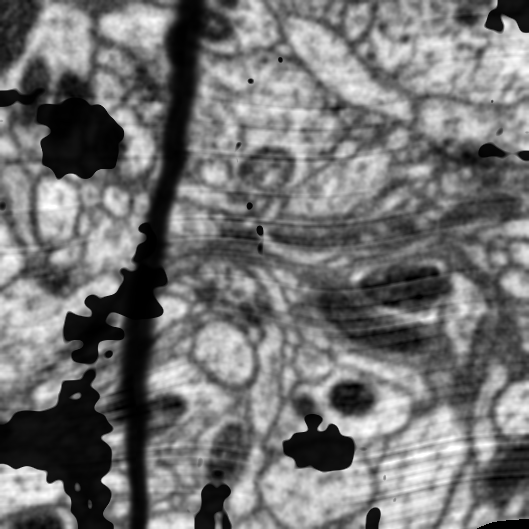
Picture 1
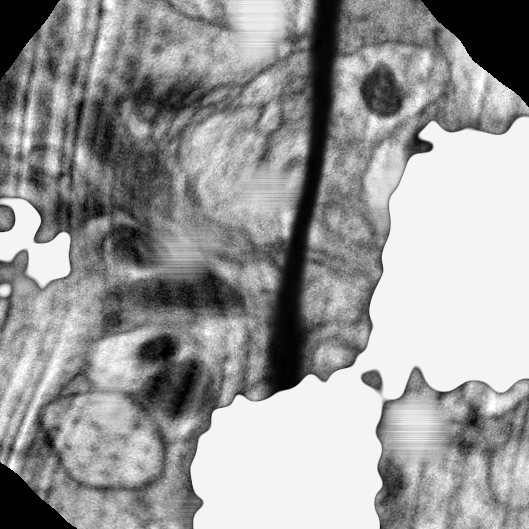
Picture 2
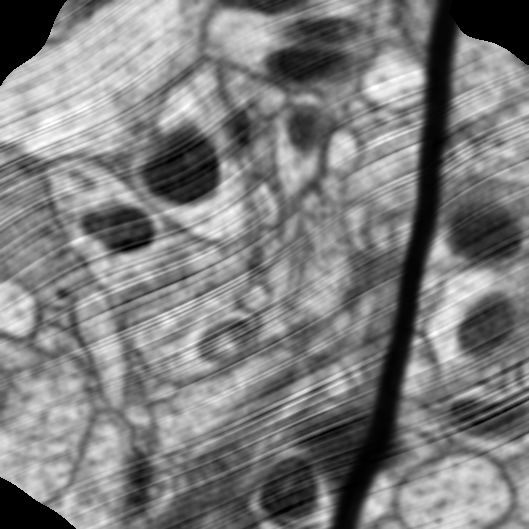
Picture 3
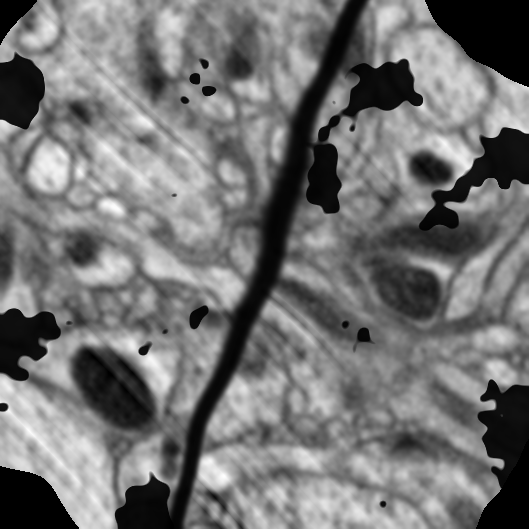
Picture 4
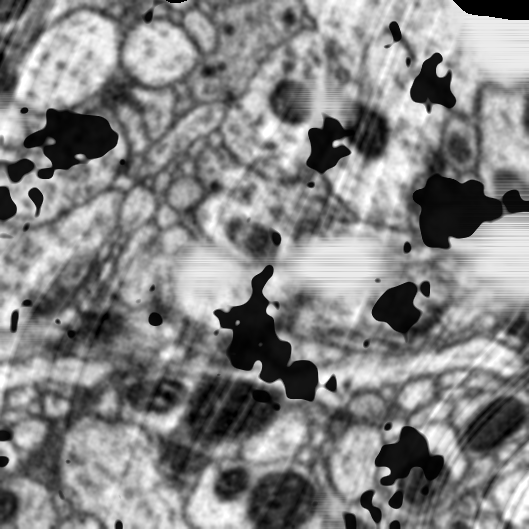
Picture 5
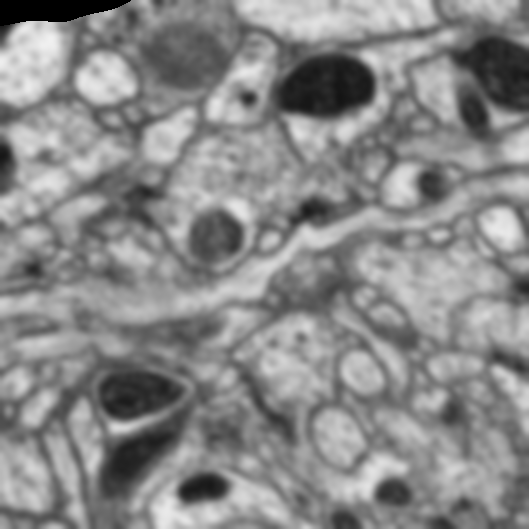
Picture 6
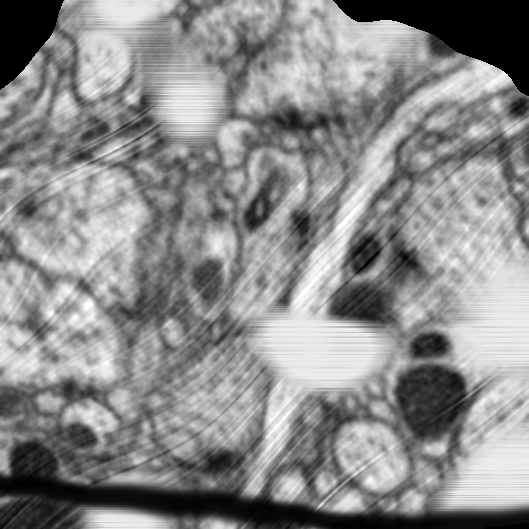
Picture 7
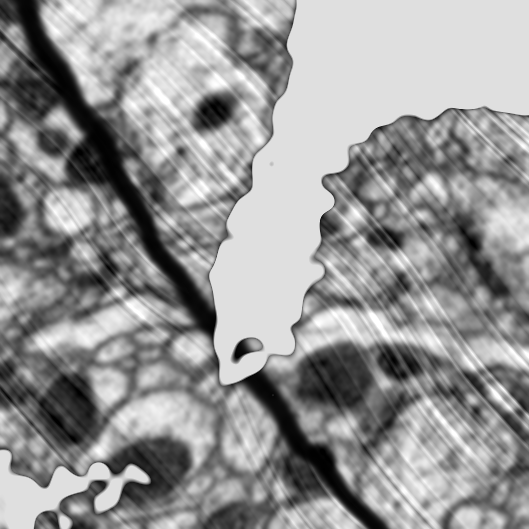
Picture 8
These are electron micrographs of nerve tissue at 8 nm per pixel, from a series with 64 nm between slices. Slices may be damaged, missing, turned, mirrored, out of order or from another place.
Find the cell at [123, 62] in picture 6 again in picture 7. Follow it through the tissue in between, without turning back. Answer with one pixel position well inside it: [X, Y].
[105, 68]

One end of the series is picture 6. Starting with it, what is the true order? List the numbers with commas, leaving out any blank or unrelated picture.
6, 4, 1, 3, 2, 5, 8, 7

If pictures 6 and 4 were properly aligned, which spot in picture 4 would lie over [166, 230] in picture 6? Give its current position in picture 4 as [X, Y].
[280, 395]

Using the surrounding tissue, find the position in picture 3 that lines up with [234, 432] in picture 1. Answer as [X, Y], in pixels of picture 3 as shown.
[457, 410]

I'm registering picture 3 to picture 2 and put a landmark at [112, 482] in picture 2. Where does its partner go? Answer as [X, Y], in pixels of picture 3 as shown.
[502, 484]

